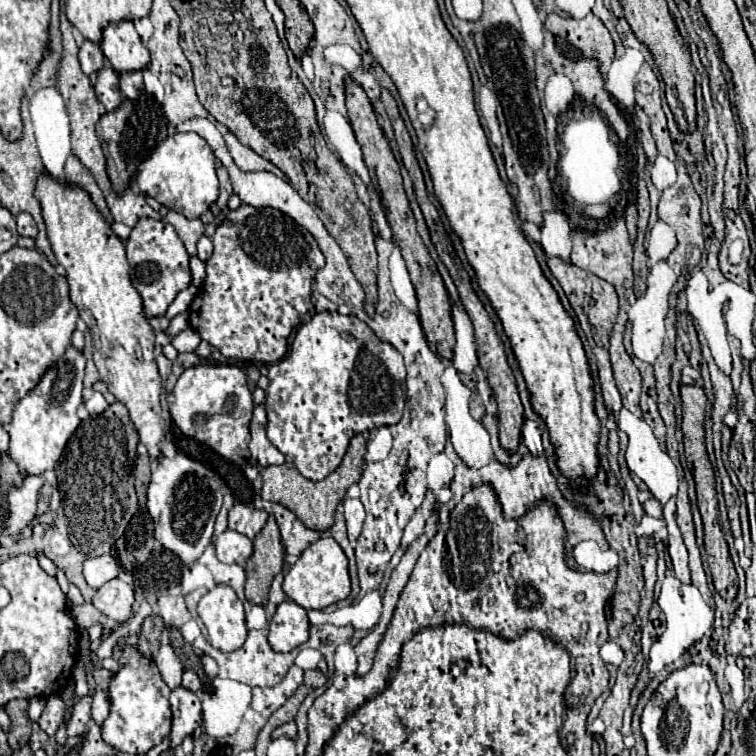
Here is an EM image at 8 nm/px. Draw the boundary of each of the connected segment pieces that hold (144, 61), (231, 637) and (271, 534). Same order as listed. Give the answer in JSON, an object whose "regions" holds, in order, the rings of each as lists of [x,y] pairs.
{"regions":[[[[116,21],[106,25],[100,47],[114,71],[142,69],[150,63],[150,53],[136,33],[132,21]]],[[[216,585],[198,603],[198,615],[208,629],[208,641],[220,651],[236,651],[246,641],[244,605],[228,585]]],[[[268,515],[266,525],[254,537],[254,553],[246,561],[246,599],[250,603],[264,605],[274,575],[284,565],[284,545],[274,515]]]]}

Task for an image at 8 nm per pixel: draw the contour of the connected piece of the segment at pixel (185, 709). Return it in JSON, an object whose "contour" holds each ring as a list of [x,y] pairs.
{"contour":[[[176,687],[170,695],[170,707],[174,707],[174,723],[172,723],[172,743],[170,751],[182,743],[186,735],[192,735],[202,725],[202,703],[196,693],[186,687]]]}

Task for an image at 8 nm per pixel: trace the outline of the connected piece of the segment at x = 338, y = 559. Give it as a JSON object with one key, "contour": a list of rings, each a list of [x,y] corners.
{"contour":[[[332,537],[314,541],[300,559],[290,567],[282,583],[284,593],[304,609],[324,609],[334,605],[350,595],[350,577],[348,577],[348,559],[340,545]]]}

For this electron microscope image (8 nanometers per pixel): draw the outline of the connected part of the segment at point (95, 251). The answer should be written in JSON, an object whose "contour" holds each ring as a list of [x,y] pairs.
{"contour":[[[48,171],[40,173],[34,187],[34,197],[40,201],[42,217],[46,223],[48,239],[58,265],[64,267],[64,275],[70,285],[70,301],[76,305],[80,319],[86,323],[94,343],[94,363],[100,371],[100,379],[108,385],[108,391],[128,407],[130,419],[138,429],[140,441],[146,445],[150,457],[160,455],[160,441],[164,437],[164,427],[160,421],[160,375],[154,361],[154,331],[142,313],[142,299],[134,291],[128,275],[128,261],[124,253],[124,243],[112,231],[110,223],[100,215],[98,207],[90,199],[88,191],[80,185],[58,183]]]}

